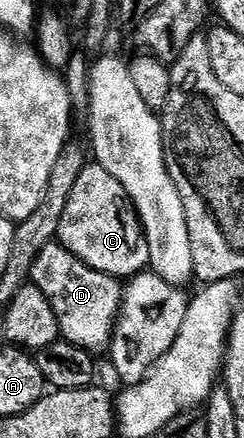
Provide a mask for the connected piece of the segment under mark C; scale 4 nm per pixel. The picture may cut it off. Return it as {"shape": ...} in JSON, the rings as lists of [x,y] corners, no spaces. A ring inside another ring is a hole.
{"shape":[[[83,164],[80,179],[76,179],[72,195],[68,195],[68,207],[64,207],[64,215],[57,218],[56,225],[57,244],[76,255],[78,261],[109,277],[134,277],[150,264],[146,234],[142,232],[142,222],[134,212],[128,191],[102,165]]]}

